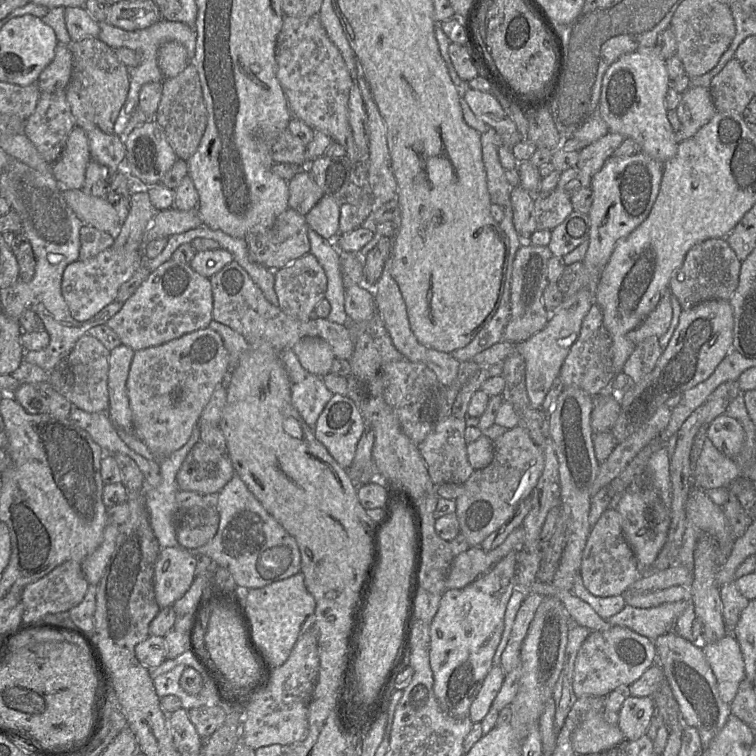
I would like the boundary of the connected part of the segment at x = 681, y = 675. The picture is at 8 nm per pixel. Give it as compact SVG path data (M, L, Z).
M674 631L658 636L653 640L656 649L656 663L664 673L664 679L669 684L684 725L694 727L700 736L703 750L720 732L731 715L730 705L721 700L717 681L708 665L700 644L678 636Z

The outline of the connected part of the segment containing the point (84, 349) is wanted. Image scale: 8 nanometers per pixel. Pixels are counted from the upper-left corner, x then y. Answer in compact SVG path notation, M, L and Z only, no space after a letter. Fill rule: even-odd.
M84 335L78 339L67 358L61 361L54 370L48 373L48 382L72 405L89 413L107 412L109 407L107 377L110 351L96 338Z

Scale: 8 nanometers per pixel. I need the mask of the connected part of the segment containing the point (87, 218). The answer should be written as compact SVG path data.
M63 189L63 198L83 225L100 231L116 233L121 226L117 212L106 200L86 195L81 189Z

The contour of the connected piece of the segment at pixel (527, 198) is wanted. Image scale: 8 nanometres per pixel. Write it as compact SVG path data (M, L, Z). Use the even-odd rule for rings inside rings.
M517 185L512 188L510 201L512 206L514 227L523 241L529 241L530 236L536 231L532 210L535 194Z

